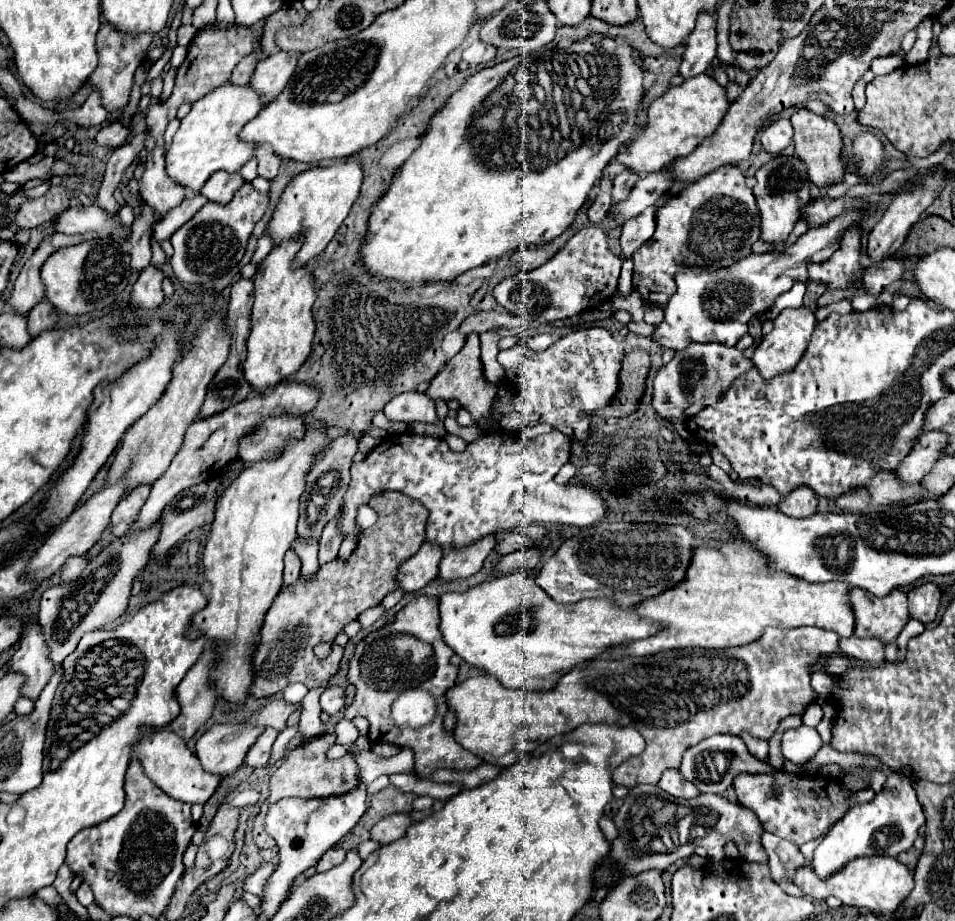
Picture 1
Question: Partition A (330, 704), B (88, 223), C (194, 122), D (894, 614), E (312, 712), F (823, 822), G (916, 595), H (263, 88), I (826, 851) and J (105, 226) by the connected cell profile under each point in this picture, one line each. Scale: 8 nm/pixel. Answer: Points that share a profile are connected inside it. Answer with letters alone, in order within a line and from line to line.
A
B J
C
D
E
F
G
H
I

